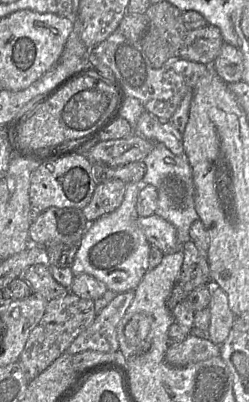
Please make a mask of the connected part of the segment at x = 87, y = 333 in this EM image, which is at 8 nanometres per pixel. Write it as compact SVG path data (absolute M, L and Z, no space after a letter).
M134 290L117 293L108 305L96 314L92 323L73 340L66 353L75 355L86 350L102 353L118 351L117 325L133 298Z

